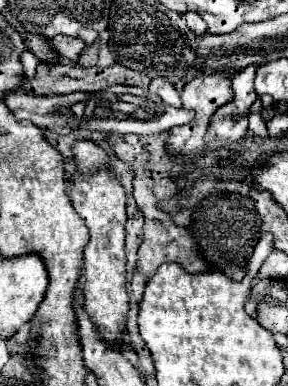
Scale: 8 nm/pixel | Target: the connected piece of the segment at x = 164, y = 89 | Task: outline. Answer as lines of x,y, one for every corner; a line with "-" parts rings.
152,79
150,91
156,91
156,95
160,95
160,99
172,107
180,107
180,93
176,91
176,87
166,81
166,79

